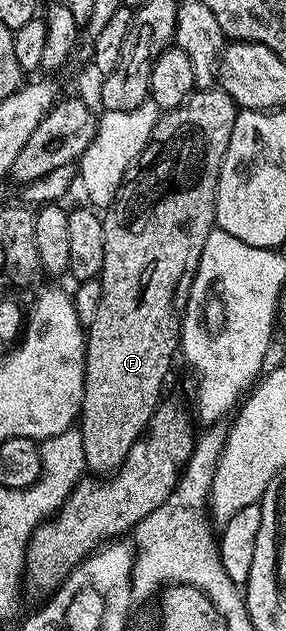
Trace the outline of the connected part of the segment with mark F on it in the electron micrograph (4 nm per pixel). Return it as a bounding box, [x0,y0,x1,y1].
[77,89,237,473]

